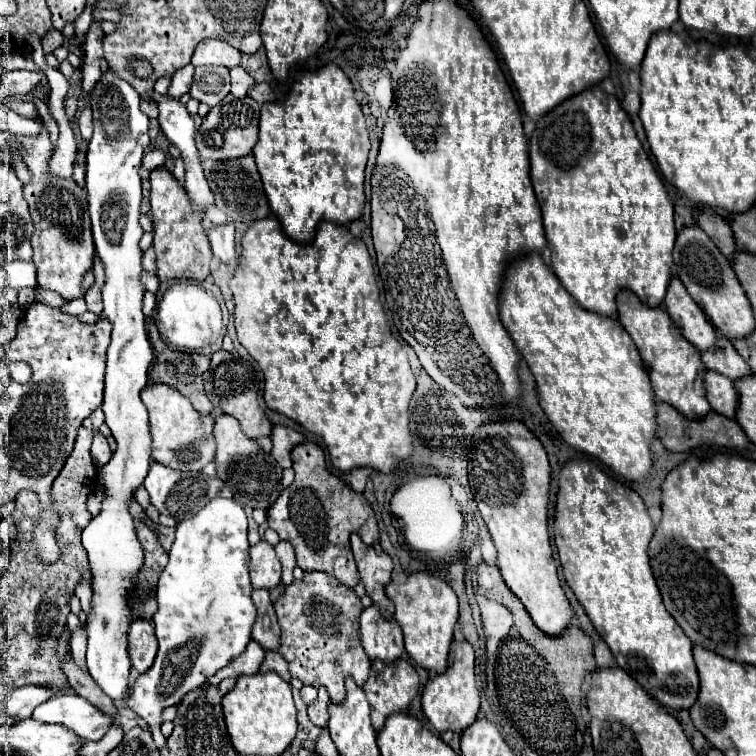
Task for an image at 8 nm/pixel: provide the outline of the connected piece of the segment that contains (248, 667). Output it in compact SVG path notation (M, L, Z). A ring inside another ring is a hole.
M251 640L247 644L247 648L243 650L243 654L239 654L235 660L231 660L223 670L219 670L219 674L215 674L213 678L209 678L209 686L219 686L221 680L225 678L239 678L241 674L255 674L259 672L259 666L265 658L265 650L259 646L259 642Z

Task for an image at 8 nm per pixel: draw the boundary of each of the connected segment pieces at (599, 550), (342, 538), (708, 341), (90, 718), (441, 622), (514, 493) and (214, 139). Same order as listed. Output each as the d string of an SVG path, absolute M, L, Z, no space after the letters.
M573 458L559 470L553 534L565 580L591 618L597 634L607 642L617 666L627 670L627 674L631 674L665 708L691 708L699 692L699 676L691 654L693 642L683 634L683 630L679 630L679 624L671 618L671 614L667 614L659 588L655 586L647 556L653 522L641 496L605 474L593 460Z
M303 442L291 450L295 480L281 492L277 502L267 510L269 528L273 528L281 540L293 544L297 554L297 566L303 570L319 570L335 576L341 584L355 588L359 582L357 566L349 546L351 532L357 532L365 544L379 540L379 528L375 512L369 500L351 490L341 478L327 470L325 452L315 442Z
M677 276L671 278L663 302L665 302L665 308L667 308L669 316L671 316L671 320L675 324L679 324L681 334L697 350L703 352L709 346L713 346L713 342L717 340L715 328L711 326L711 322L703 314L703 310L695 304L695 300L691 300L691 296L687 294L683 282Z
M59 694L55 698L49 698L35 708L31 718L39 722L63 724L85 740L101 740L113 724L113 718L109 714L95 710L95 706L79 694Z
M413 572L403 584L389 582L385 592L395 602L395 620L403 628L405 648L409 656L425 670L441 674L447 668L453 626L457 622L457 594L453 588L437 576L427 572Z
M501 420L483 424L473 434L473 446L469 452L469 484L475 492L475 502L479 512L491 532L491 538L497 548L497 568L505 584L511 592L525 604L533 622L539 630L549 636L559 636L573 618L573 608L559 584L557 566L553 560L553 550L549 544L549 528L547 528L547 500L549 500L549 480L551 466L547 460L547 452L535 434L517 420Z
M227 94L223 102L213 106L205 116L203 124L199 126L199 132L195 138L199 160L223 160L223 158L251 154L259 132L259 108L261 106L251 96L245 96L241 100L241 98L235 98L233 94Z

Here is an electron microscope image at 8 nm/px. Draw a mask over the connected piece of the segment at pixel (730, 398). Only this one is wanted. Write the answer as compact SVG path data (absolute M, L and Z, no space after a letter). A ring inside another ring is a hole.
M705 370L703 382L705 382L705 392L711 404L711 410L733 418L737 408L737 394L735 394L733 382L715 370Z

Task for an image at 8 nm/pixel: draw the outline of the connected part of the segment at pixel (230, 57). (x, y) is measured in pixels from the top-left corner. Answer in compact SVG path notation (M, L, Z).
M203 40L193 52L193 66L203 66L203 64L217 64L217 66L227 66L235 68L241 64L241 52L233 46L229 46L223 40Z

